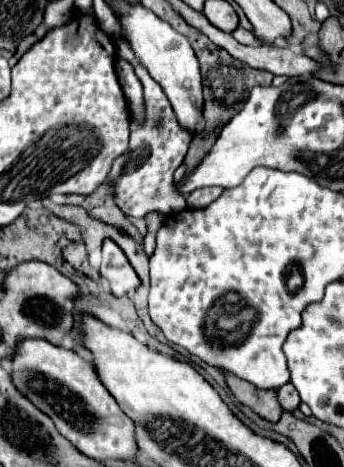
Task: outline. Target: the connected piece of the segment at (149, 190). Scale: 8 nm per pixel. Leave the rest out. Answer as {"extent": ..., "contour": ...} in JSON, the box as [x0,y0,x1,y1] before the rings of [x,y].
{"extent":[107,40,193,218],"contour":[[[119,40],[115,46],[117,46],[117,56],[127,58],[135,66],[135,74],[143,84],[145,118],[141,122],[131,118],[129,148],[113,162],[107,182],[113,188],[113,198],[115,198],[117,206],[127,216],[143,218],[149,212],[163,212],[163,214],[171,216],[173,212],[181,212],[183,208],[187,208],[185,196],[181,196],[175,190],[173,172],[181,166],[181,162],[189,150],[189,144],[193,140],[193,132],[189,132],[187,128],[183,128],[179,124],[161,86],[137,64],[137,60],[133,60],[133,54],[129,52],[129,48],[125,48],[125,40]]]}

